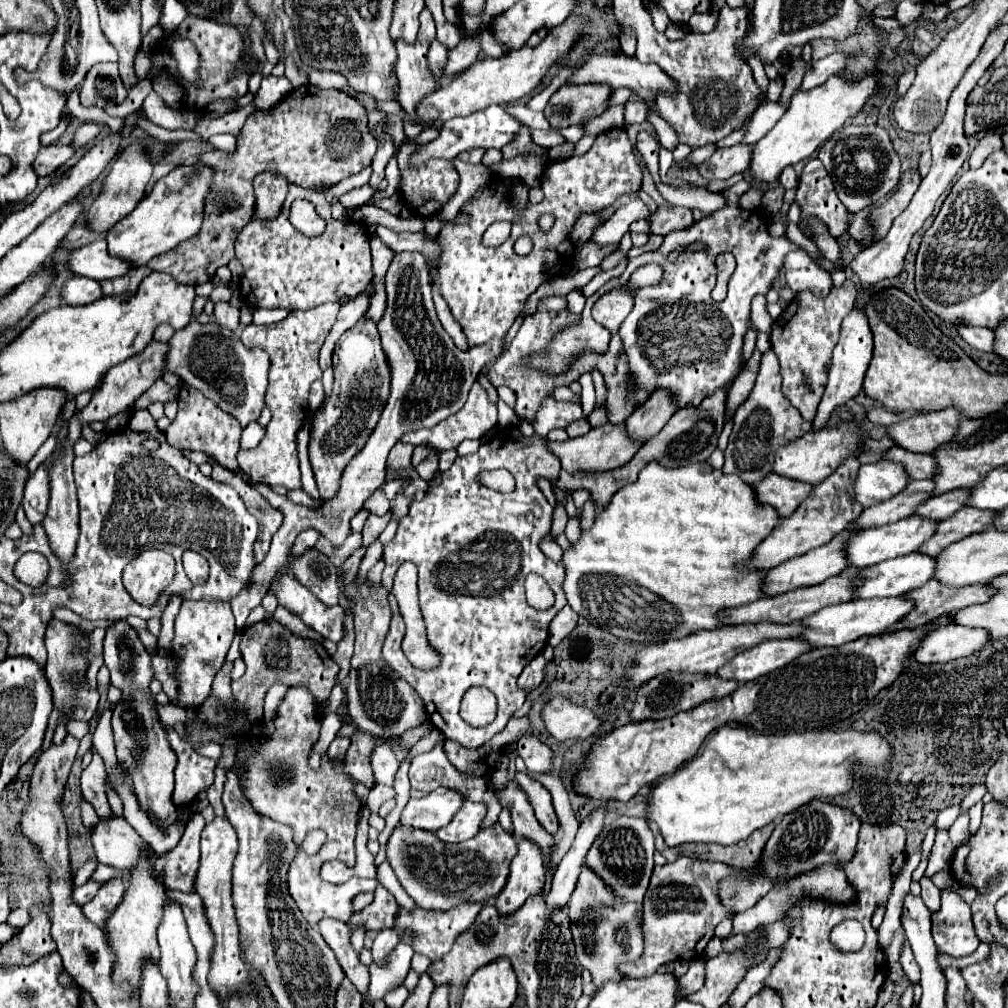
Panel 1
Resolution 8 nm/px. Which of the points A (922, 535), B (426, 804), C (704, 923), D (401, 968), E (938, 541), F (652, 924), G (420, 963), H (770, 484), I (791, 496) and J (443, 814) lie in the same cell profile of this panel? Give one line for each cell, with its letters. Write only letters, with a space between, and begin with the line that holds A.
A
B J
C F
D
E
G
H I

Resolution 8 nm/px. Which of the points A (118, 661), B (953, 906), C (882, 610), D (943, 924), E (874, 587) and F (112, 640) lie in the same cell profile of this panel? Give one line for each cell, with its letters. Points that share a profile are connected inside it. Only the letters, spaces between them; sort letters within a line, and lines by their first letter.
A F
B D
C
E

